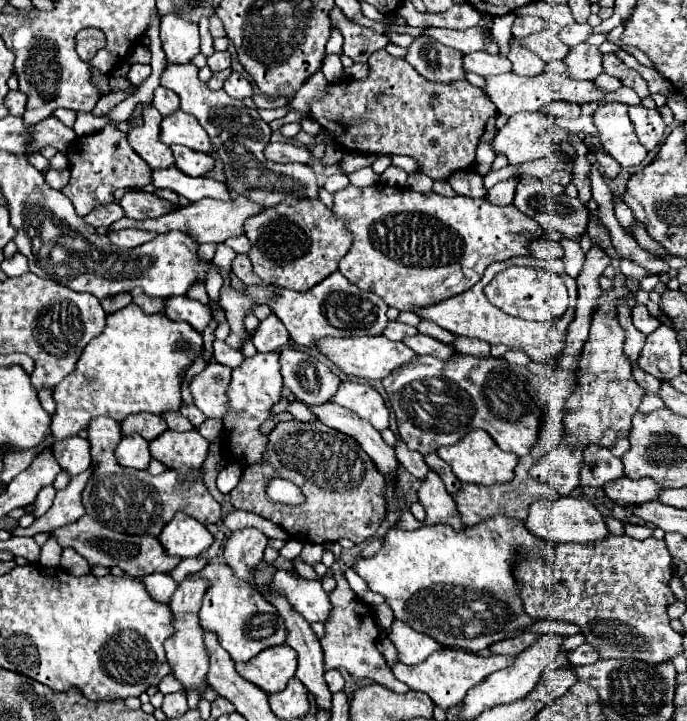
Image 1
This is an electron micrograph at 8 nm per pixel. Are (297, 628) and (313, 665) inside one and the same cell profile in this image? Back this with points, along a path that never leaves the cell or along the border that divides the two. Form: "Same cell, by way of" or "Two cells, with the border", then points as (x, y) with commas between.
Same cell, by way of (303, 650)

